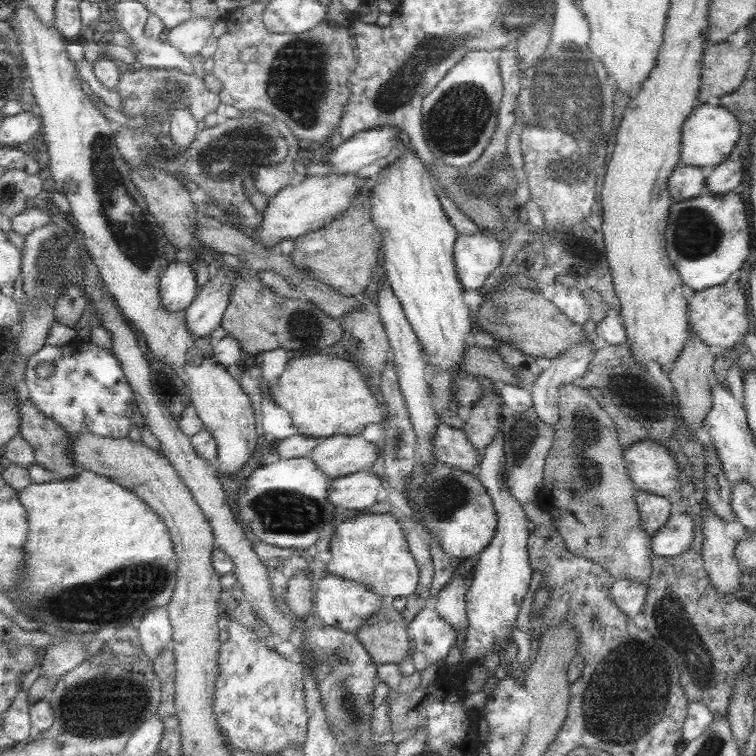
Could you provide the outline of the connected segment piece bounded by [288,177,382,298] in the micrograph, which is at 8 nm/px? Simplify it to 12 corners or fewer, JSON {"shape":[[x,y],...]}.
{"shape":[[373,180],[326,226],[295,238],[300,271],[357,298],[380,271]]}

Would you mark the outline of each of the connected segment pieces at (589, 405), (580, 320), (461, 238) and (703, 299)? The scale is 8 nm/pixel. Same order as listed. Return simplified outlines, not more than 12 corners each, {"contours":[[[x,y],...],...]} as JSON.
{"contours":[[[560,387],[538,505],[574,555],[647,584],[615,422]],[[555,285],[551,302],[570,321],[583,327],[590,306],[575,287]],[[494,234],[458,235],[454,267],[465,290],[484,291],[501,264]],[[739,284],[695,291],[689,329],[709,347],[740,346],[749,333]]]}

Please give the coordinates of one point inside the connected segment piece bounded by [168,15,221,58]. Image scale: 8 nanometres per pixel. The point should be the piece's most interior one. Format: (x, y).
(191, 37)

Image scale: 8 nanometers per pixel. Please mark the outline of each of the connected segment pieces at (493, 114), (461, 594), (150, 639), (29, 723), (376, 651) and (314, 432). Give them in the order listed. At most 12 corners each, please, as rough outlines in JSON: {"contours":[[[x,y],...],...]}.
{"contours":[[[467,52],[424,97],[433,156],[464,170],[497,129],[495,53]],[[456,572],[434,596],[435,609],[457,635],[467,632],[468,582]],[[153,608],[141,621],[141,643],[156,660],[174,643],[170,609]],[[22,690],[3,717],[6,736],[24,742],[32,736],[29,693]],[[385,601],[354,633],[377,665],[411,650],[403,616]],[[290,360],[270,386],[304,436],[360,434],[385,419],[352,360]]]}

